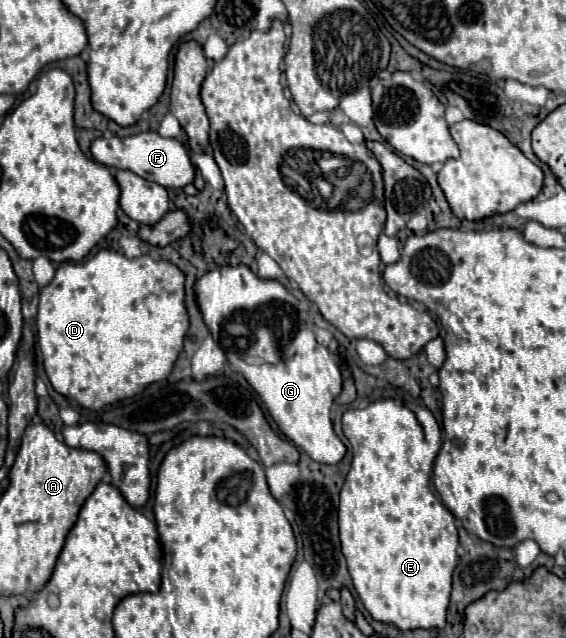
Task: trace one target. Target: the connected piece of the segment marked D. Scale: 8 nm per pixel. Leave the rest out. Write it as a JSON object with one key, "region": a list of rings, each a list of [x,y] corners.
{"region":[[[100,250],[84,262],[62,262],[58,266],[52,282],[48,286],[44,286],[38,294],[36,330],[38,330],[38,346],[44,356],[44,370],[48,374],[48,380],[56,392],[64,394],[70,400],[76,400],[82,408],[90,408],[90,410],[100,410],[106,404],[114,404],[124,398],[132,398],[132,396],[140,394],[148,384],[164,380],[172,372],[172,366],[182,350],[182,342],[188,332],[188,326],[190,326],[190,322],[188,322],[186,304],[184,304],[184,274],[182,274],[182,270],[178,266],[174,266],[172,262],[154,260],[152,256],[126,258],[124,254],[118,254],[114,250]]]}

